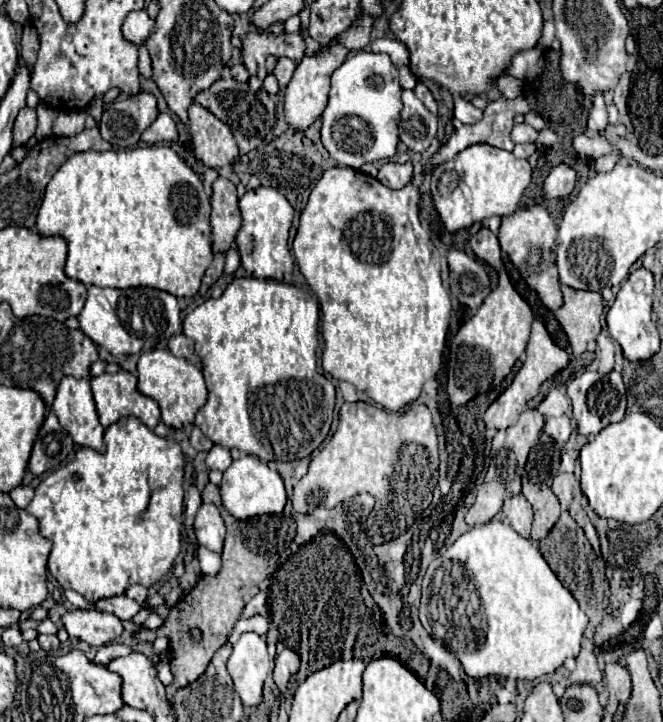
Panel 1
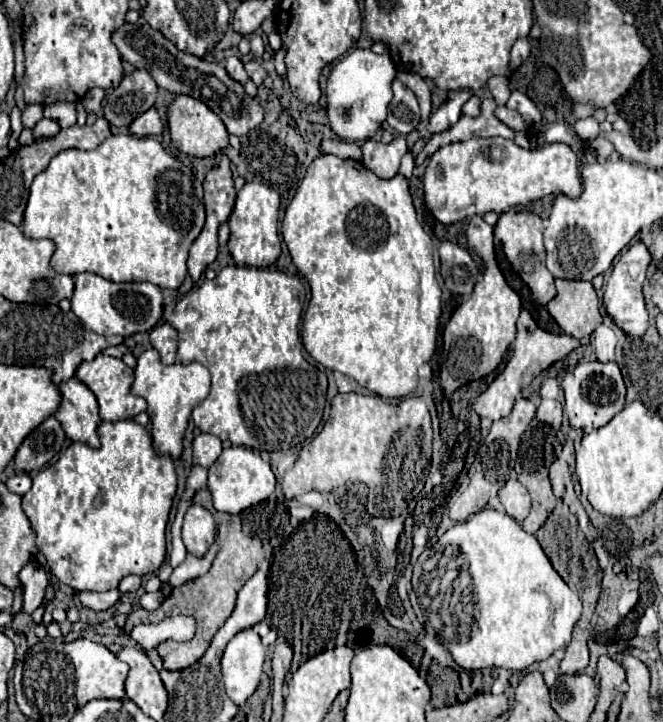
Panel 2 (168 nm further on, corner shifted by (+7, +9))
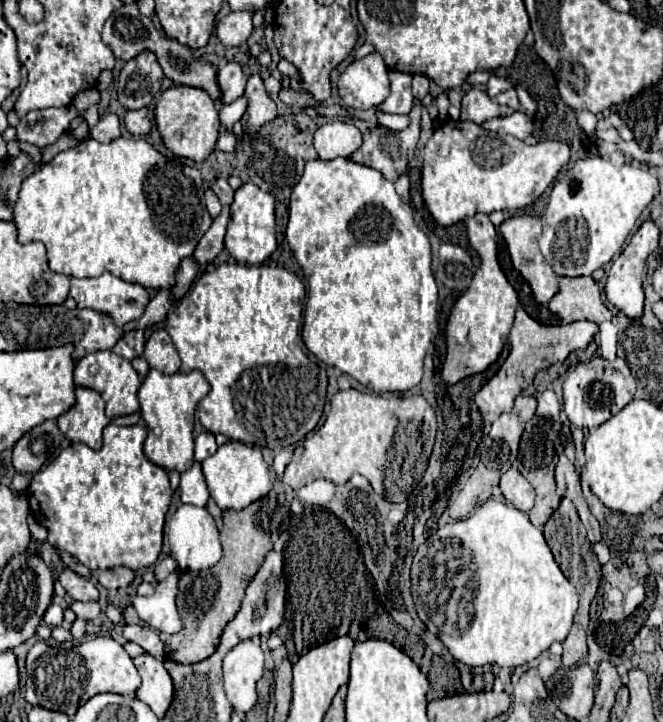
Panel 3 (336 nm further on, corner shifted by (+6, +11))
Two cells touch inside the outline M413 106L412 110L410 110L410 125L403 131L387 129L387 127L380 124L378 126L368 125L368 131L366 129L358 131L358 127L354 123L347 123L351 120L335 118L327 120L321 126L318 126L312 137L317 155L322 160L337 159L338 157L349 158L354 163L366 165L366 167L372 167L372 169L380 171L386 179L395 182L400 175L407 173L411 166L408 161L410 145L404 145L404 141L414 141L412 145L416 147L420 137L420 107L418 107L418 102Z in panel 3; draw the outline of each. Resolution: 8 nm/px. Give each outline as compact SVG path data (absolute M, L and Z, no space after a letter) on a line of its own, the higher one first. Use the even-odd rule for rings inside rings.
M416 102L410 110L410 125L403 129L403 131L397 131L393 129L387 129L387 127L381 126L371 126L368 125L368 131L364 129L363 131L363 143L359 149L356 149L352 155L350 155L350 160L354 163L359 163L360 165L366 165L366 167L372 167L380 171L386 179L395 182L400 175L407 173L411 166L408 161L408 149L410 145L404 145L404 141L414 141L412 145L416 147L420 137L421 121L420 121L420 107L418 107L418 102Z
M330 119L318 126L314 132L313 146L322 160L350 158L363 143L363 131L347 123L351 120Z

